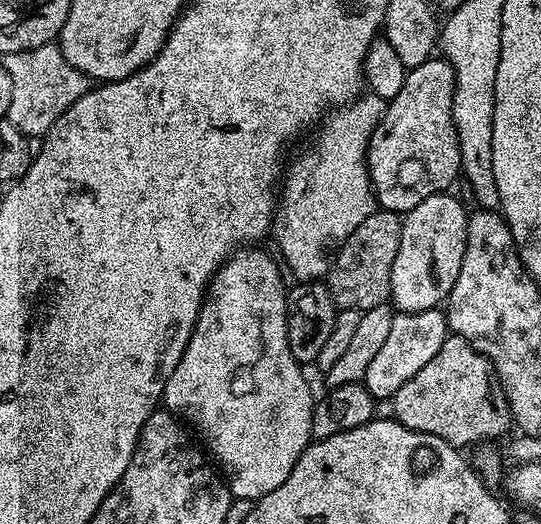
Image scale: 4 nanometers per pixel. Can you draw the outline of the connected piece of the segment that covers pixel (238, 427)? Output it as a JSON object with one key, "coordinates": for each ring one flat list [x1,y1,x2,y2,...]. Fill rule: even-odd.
{"coordinates":[[244,246,232,252,215,271,207,285,189,346,185,346,181,362,177,362,173,374,167,379,162,398,166,411,199,431,198,439,207,443,206,451,213,460,215,455,214,463,221,469,232,497,252,502,277,490,277,486,289,478,293,466,297,466,297,458,301,458,313,440,311,427,316,397,311,396,311,388,303,377,304,369,289,350,288,289,283,288,284,273,276,257,272,256,262,252,259,246]]}

